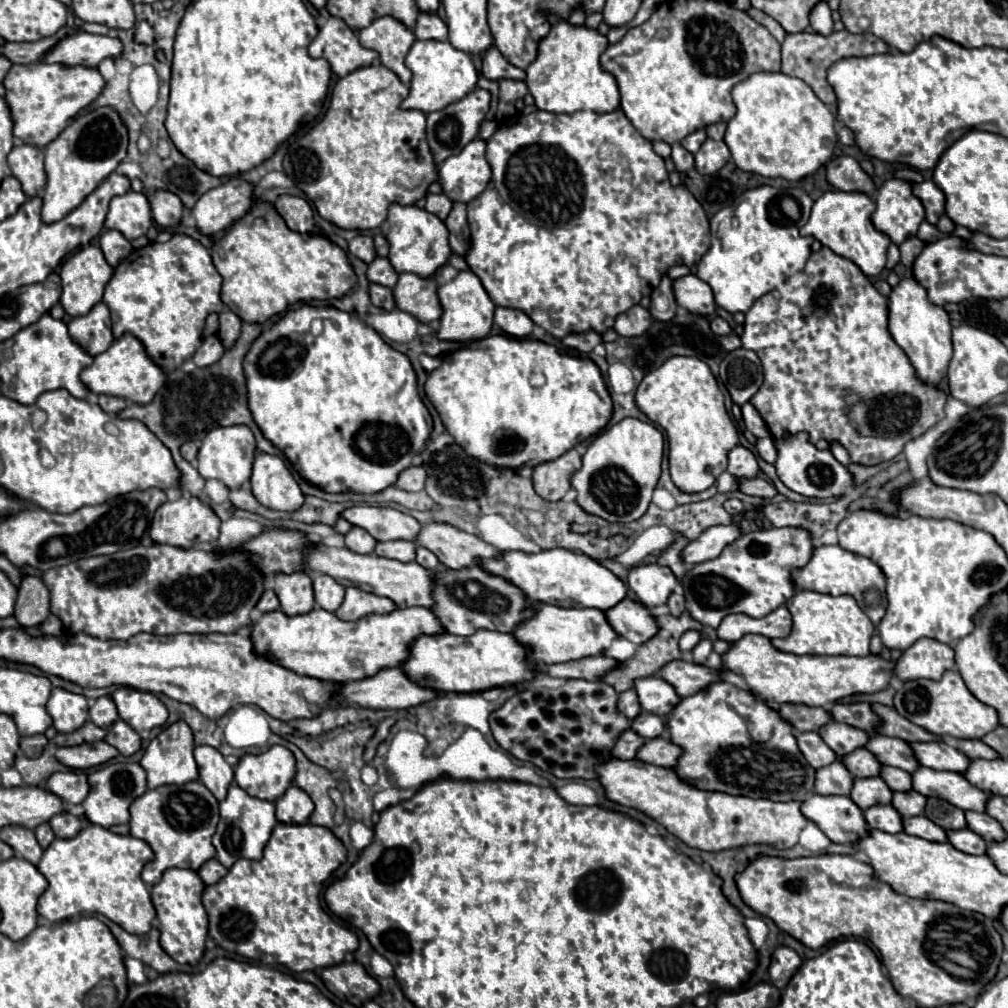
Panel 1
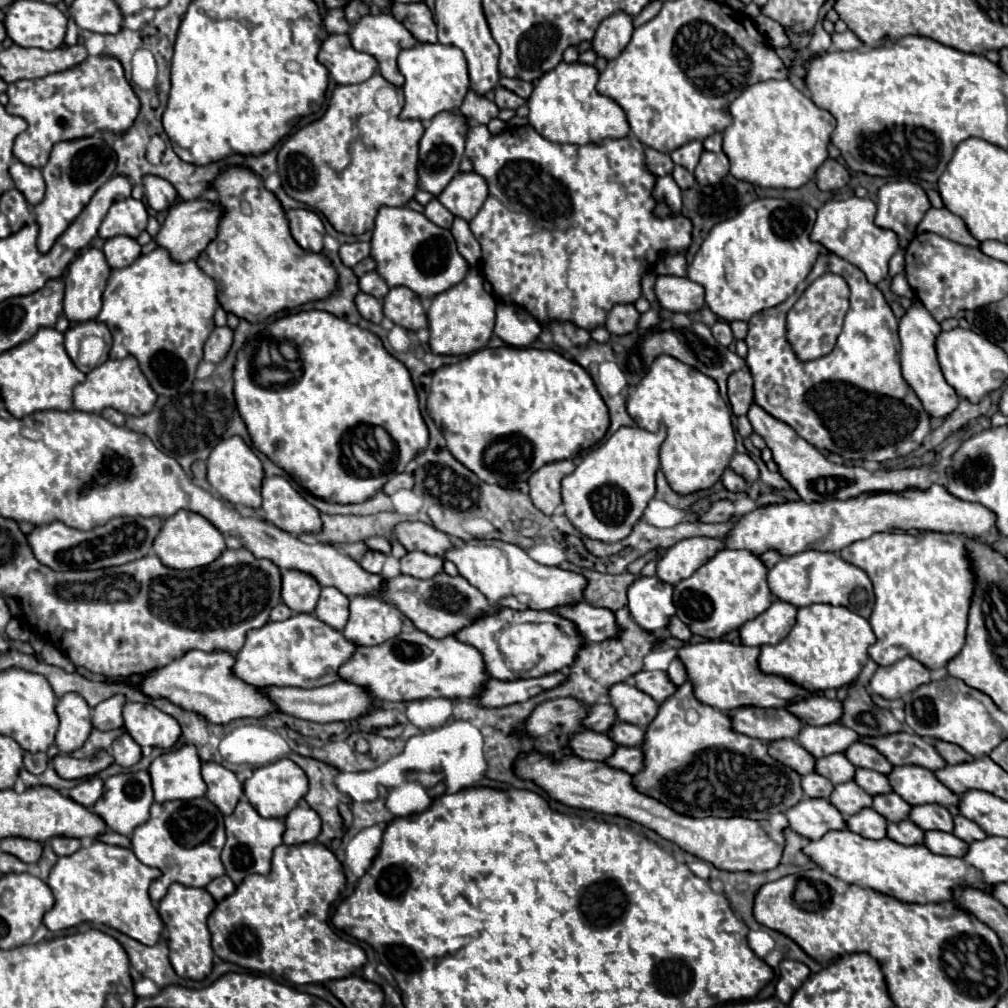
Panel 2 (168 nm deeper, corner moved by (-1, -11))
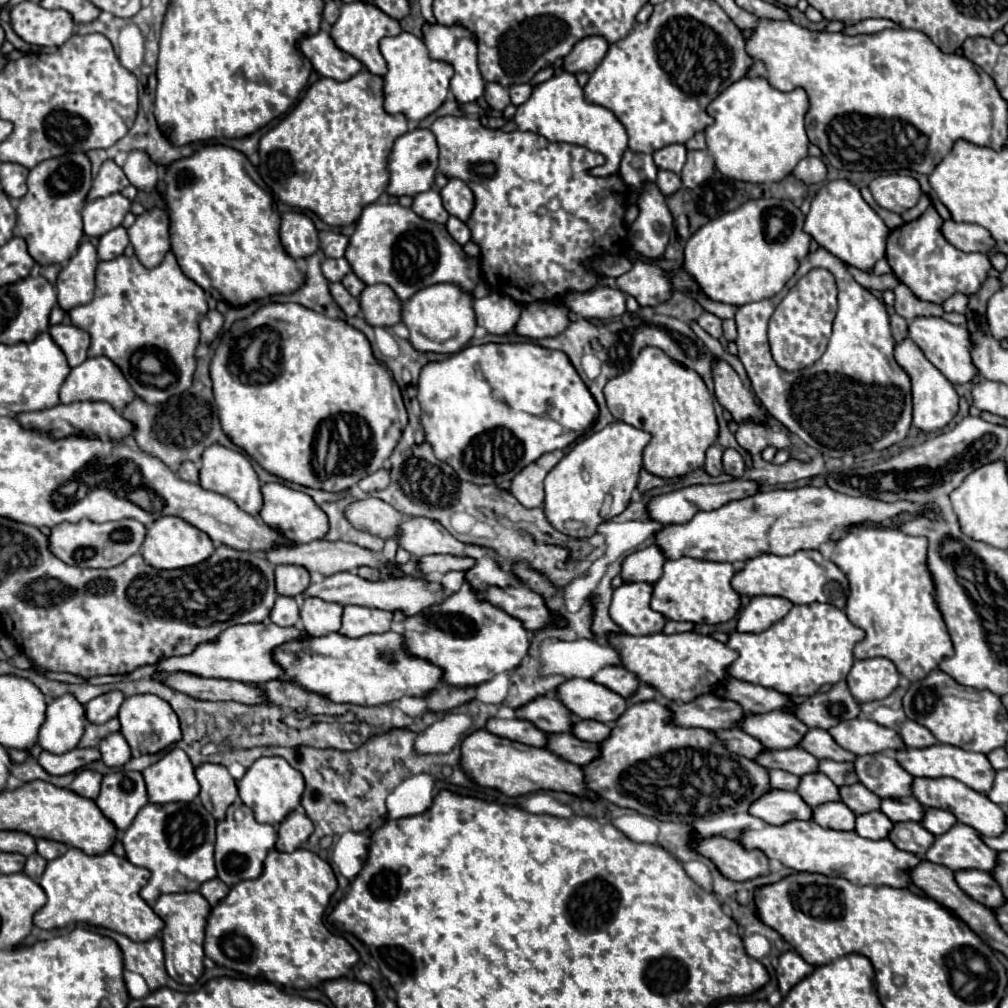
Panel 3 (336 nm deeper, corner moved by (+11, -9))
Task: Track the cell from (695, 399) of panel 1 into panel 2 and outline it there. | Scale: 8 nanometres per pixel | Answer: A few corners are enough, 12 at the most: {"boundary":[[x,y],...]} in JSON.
{"boundary":[[662,354],[628,396],[666,426],[674,492],[710,488],[734,456],[716,380]]}

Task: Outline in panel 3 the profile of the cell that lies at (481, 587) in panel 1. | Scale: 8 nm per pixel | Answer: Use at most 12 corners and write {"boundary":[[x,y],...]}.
{"boundary":[[326,576],[302,596],[416,616],[442,604],[424,576]]}

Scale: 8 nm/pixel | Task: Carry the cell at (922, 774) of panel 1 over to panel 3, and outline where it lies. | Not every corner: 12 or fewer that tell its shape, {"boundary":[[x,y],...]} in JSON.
{"boundary":[[858,756],[860,782],[880,798],[912,794],[914,776],[894,756]]}

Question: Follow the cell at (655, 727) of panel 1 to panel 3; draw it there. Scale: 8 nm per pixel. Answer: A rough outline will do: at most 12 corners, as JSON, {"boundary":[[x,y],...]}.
{"boundary":[[576,720],[574,736],[602,744],[612,726],[594,720]]}

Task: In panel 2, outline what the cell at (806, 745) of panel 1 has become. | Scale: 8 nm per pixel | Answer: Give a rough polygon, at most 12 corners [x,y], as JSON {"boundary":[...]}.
{"boundary":[[794,740],[766,746],[774,760],[798,774],[814,772],[814,758]]}

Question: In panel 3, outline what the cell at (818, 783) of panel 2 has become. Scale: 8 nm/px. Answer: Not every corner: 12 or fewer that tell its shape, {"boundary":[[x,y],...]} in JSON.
{"boundary":[[770,770],[778,790],[798,790],[800,778],[784,770]]}

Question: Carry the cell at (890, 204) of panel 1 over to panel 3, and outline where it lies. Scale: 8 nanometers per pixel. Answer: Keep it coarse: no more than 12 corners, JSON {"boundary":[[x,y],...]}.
{"boundary":[[896,172],[868,188],[880,208],[904,214],[922,196],[914,178]]}

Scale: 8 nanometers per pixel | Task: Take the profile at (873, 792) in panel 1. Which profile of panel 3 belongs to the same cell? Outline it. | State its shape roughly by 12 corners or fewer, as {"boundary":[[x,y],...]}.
{"boundary":[[822,772],[800,778],[798,794],[812,808],[838,802],[838,786]]}

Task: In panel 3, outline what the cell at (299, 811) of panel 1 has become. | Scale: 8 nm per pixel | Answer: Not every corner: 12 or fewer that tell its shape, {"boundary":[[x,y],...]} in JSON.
{"boundary":[[294,810],[278,826],[276,848],[294,852],[314,832],[304,812]]}

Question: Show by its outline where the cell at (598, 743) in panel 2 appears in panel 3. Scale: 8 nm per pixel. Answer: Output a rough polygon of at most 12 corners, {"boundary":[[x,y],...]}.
{"boundary":[[492,718],[496,736],[546,748],[548,734],[528,720]]}

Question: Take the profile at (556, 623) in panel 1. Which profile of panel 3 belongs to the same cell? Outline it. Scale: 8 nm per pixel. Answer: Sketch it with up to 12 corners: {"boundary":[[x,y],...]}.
{"boundary":[[464,582],[404,622],[410,652],[452,686],[528,656],[530,634]]}

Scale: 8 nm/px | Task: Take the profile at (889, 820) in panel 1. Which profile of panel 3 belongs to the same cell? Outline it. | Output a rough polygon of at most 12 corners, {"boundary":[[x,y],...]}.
{"boundary":[[844,802],[814,808],[814,820],[832,830],[856,828],[856,814]]}

